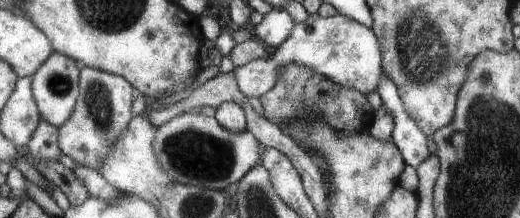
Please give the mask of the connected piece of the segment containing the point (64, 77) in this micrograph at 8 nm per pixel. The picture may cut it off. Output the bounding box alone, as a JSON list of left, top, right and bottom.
[34,52,84,128]

